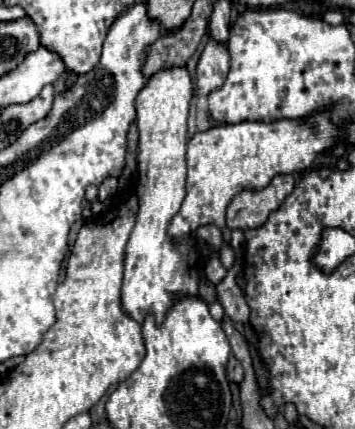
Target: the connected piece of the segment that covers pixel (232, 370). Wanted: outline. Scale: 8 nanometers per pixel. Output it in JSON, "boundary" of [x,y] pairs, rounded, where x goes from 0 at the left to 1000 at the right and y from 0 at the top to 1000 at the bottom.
{"boundary":[[[645,830],[645,839],[639,839],[639,876],[645,876],[645,886],[656,886],[668,895],[685,886],[685,858],[662,830]]]}

